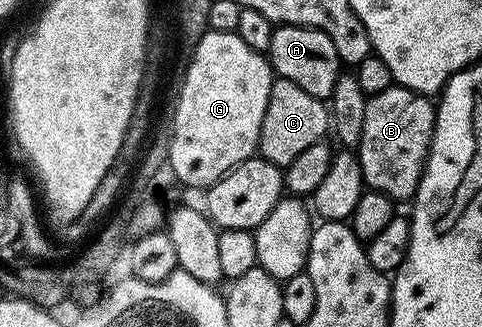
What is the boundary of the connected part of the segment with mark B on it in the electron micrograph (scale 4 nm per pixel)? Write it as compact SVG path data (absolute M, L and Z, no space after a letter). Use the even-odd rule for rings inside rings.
M393 84L367 100L363 134L356 150L367 190L388 195L396 203L413 198L430 153L435 112L435 102L427 94L405 89L403 85Z

